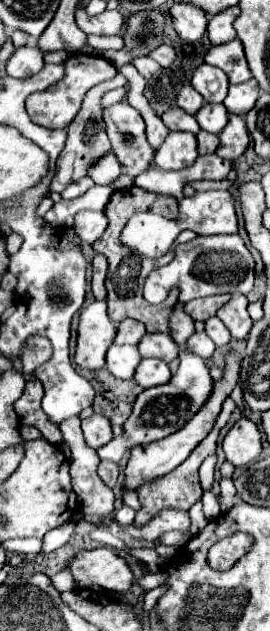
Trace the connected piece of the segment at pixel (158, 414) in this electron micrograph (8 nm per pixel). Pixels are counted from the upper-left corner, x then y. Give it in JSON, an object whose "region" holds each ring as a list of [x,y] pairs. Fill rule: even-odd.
{"region":[[[177,303],[177,307],[173,309],[173,313],[169,317],[169,335],[171,335],[171,339],[173,339],[173,343],[177,345],[177,351],[179,351],[179,369],[171,377],[169,383],[163,383],[159,387],[151,387],[151,389],[141,391],[139,399],[135,399],[135,407],[133,407],[131,415],[127,417],[127,423],[123,423],[123,433],[115,435],[107,445],[103,445],[97,451],[101,459],[109,459],[109,461],[117,463],[133,447],[165,439],[167,435],[171,435],[179,427],[183,427],[183,423],[187,423],[199,411],[199,407],[205,403],[205,399],[211,393],[213,379],[211,379],[203,359],[197,357],[193,351],[185,349],[185,341],[193,333],[195,333],[195,321],[183,311],[183,303]],[[171,331],[179,331],[179,333],[171,333]]]}

